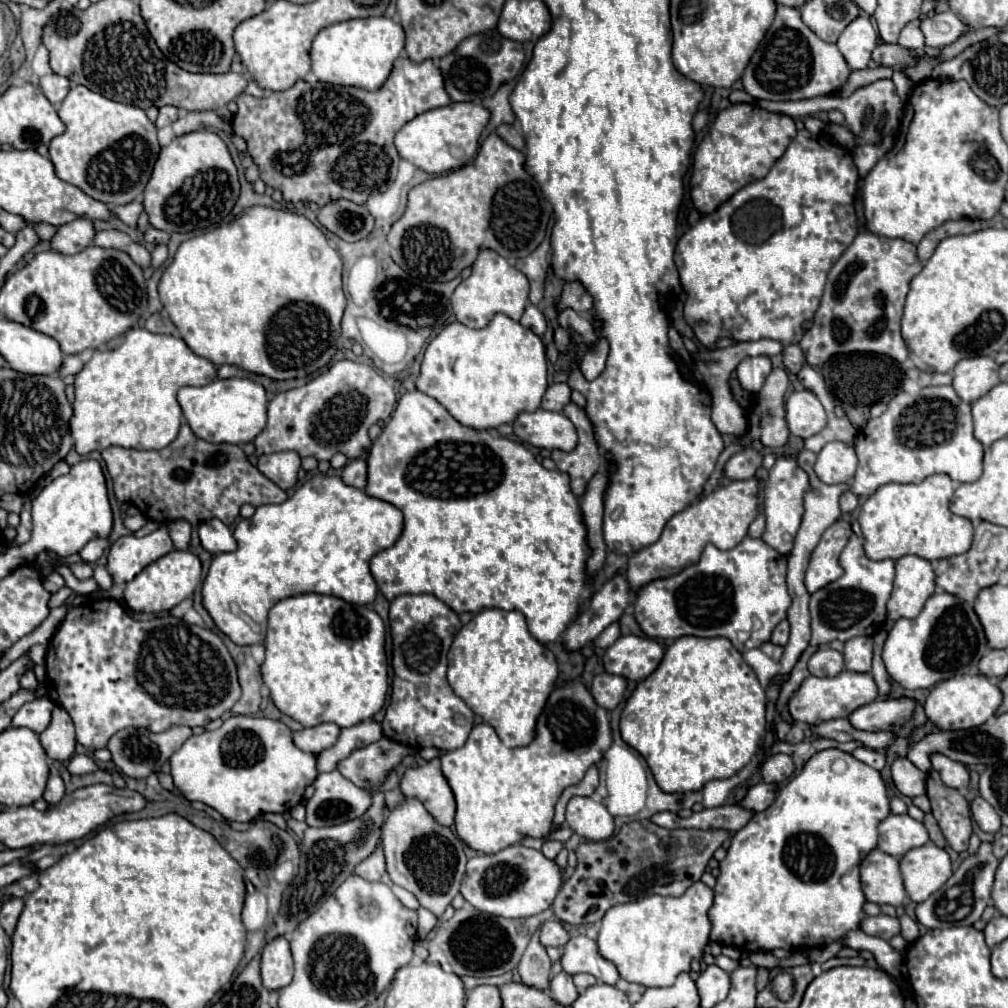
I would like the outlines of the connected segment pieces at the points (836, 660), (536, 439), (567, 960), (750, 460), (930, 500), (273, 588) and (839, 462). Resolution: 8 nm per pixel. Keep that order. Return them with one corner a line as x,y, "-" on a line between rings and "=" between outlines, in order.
820,648
816,654
812,654
808,662
808,670
814,676
836,676
844,670
844,656
832,648
=
538,408
536,412
522,412
512,424
514,434
536,446
536,448
548,448
548,450
574,450
578,436
574,430
574,424
560,412
550,412
=
574,934
566,944
564,944
564,954
562,954
562,968
570,976
576,976
580,972
588,972
602,980
604,984
616,984
620,974
616,966
608,960
604,960
598,954
598,946
594,940
586,938
584,934
=
746,448
744,452
734,454
730,458
730,462
726,462
724,472
732,480
748,480
748,478
754,476
754,472
760,468
760,464
762,464
760,452
756,452
752,448
=
934,474
920,484
884,484
880,486
864,504
858,516
858,522
862,526
864,536
864,552
870,560
898,560
906,554
916,554
920,558
926,558
930,562
950,558
954,554
964,554
972,544
972,522
968,518
956,516
950,512
948,504
954,494
954,486
948,474
=
318,474
304,482
286,502
260,506
252,518
238,522
234,530
238,548
216,556
210,564
202,588
204,608
210,612
216,626
232,638
232,642
244,646
264,642
268,610
282,598
316,592
338,596
350,604
370,604
378,592
378,584
370,574
370,560
374,554
390,548
400,538
402,530
404,516
394,504
368,496
364,490
354,486
346,486
336,474
=
828,442
816,458
814,472
824,484
840,484
848,482
858,466
858,458
854,446
844,442

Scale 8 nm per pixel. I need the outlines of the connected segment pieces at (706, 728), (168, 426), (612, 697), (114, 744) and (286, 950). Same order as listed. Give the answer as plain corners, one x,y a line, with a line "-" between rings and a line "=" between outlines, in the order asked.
678,638
666,650
654,674
636,686
620,718
624,742
644,756
658,786
670,794
700,790
710,780
730,778
740,772
756,754
764,730
766,692
728,638
=
134,326
124,334
120,346
94,350
90,362
76,374
76,400
70,430
78,454
104,450
108,446
160,450
180,430
182,410
176,392
182,386
204,386
216,380
216,364
196,356
182,338
154,334
=
608,672
594,676
592,688
590,688
594,700
606,710
614,710
618,706
618,702
624,696
624,690
626,690
626,678
614,676
=
172,726
166,732
152,734
144,728
126,728
114,734
108,742
108,750
112,752
112,762
118,772
132,776
132,778
146,778
152,772
162,770
162,766
170,760
170,756
192,736
192,728
188,726
=
276,936
264,946
260,976
262,976
262,984
268,990
280,990
292,982
294,962
290,954
290,942
286,936

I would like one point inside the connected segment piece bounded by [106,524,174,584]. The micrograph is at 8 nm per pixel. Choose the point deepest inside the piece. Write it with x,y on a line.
128,555

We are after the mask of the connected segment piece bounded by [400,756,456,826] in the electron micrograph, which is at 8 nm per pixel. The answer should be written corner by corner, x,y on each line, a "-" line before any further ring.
440,756
432,758
430,762
408,768
402,776
400,788
404,796
414,796
422,800
426,810
444,826
454,824
454,812
456,802
454,794
450,790
450,784
446,782
442,770
440,770

